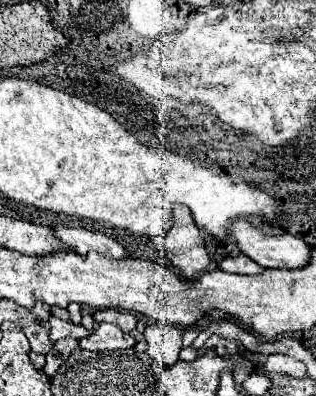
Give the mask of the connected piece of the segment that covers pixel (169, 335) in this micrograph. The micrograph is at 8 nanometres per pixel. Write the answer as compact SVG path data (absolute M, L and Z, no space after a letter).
M149 325L145 329L147 353L163 365L173 365L181 351L181 331L173 325Z

